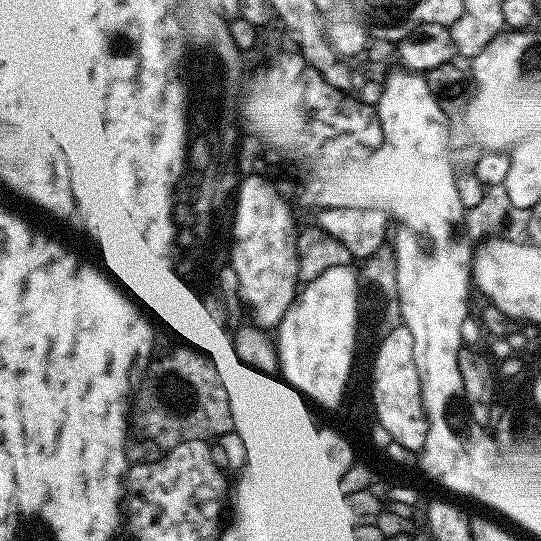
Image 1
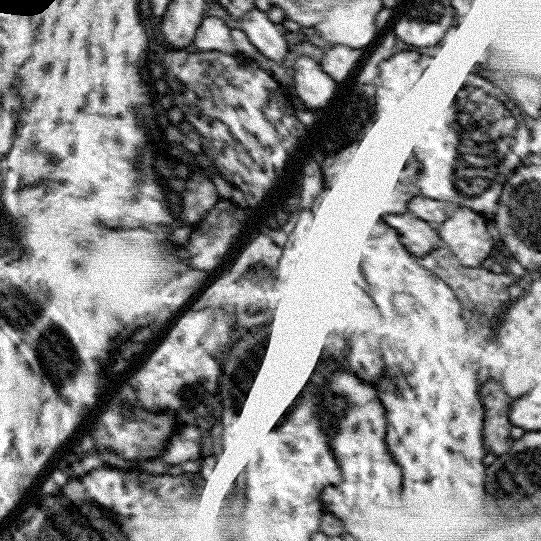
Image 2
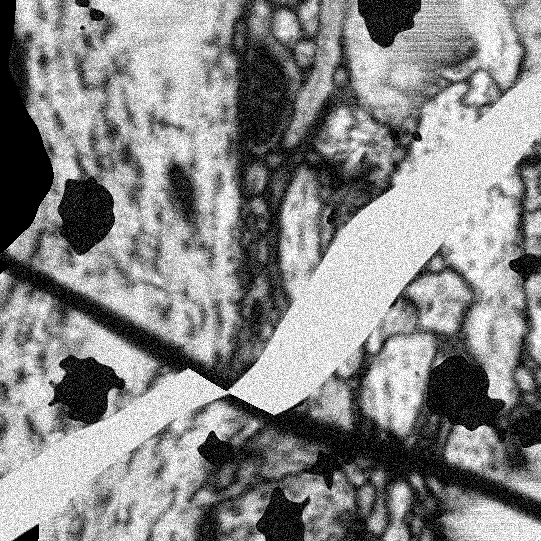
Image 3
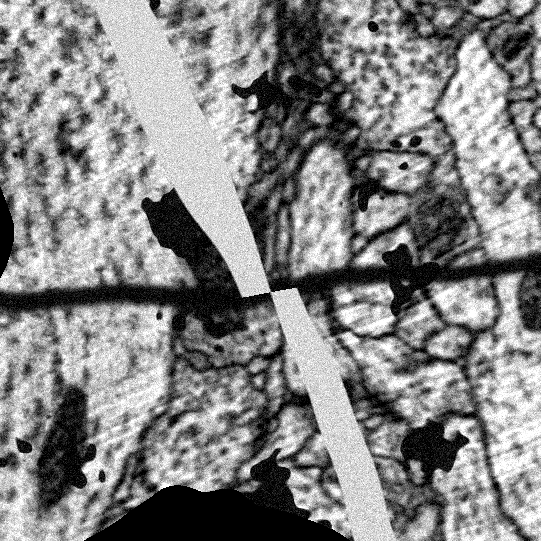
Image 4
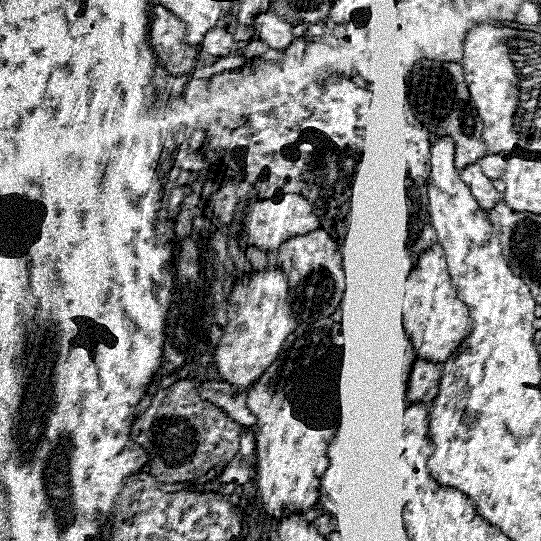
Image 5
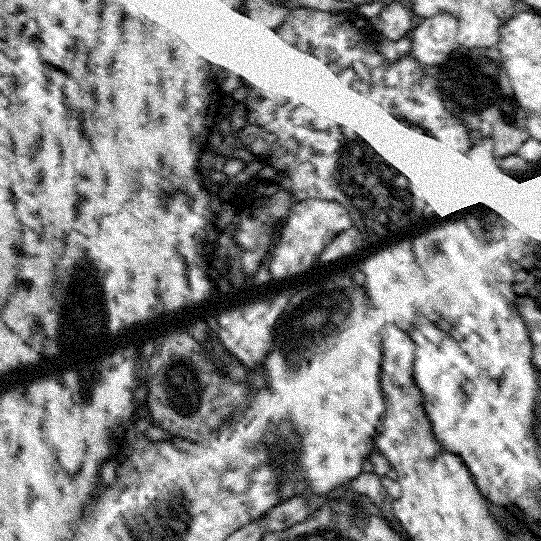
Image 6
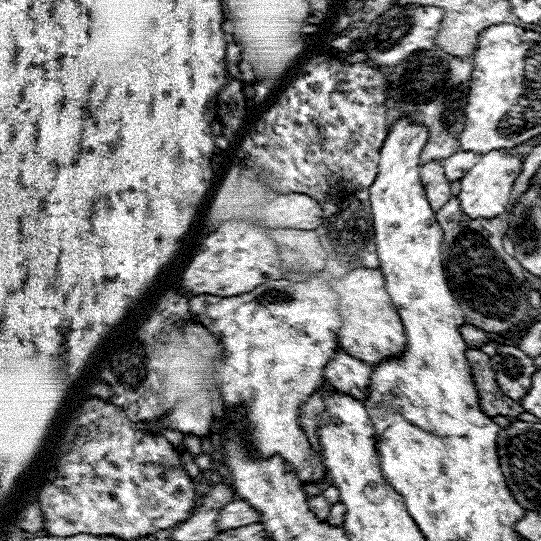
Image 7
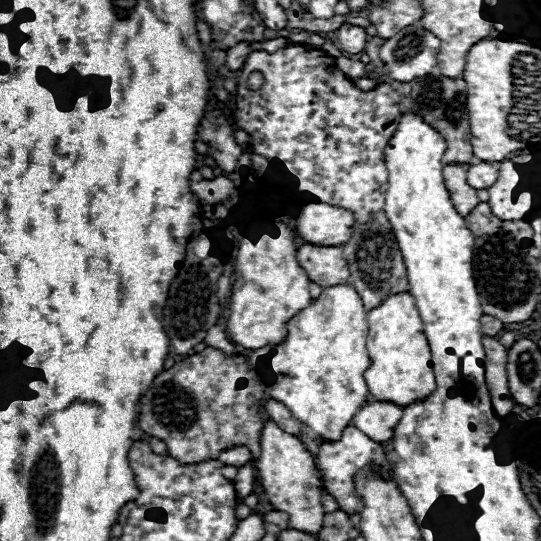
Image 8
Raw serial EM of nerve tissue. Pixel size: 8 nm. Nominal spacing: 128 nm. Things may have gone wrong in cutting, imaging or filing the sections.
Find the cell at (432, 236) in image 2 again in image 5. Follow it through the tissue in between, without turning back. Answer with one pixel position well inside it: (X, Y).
(486, 196)

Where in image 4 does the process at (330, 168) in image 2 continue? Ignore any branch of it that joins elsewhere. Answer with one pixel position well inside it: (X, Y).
(511, 45)

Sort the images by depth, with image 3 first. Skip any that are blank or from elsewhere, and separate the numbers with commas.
3, 1, 4, 8, 7, 5, 6, 2

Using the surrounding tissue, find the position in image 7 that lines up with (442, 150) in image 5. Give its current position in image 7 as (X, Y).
(405, 155)

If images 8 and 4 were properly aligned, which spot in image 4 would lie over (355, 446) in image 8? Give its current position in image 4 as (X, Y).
(411, 357)

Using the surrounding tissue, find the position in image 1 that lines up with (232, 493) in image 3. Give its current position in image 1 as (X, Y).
(154, 466)

